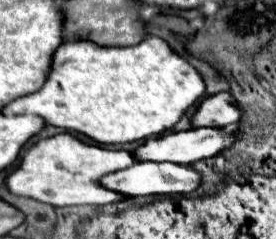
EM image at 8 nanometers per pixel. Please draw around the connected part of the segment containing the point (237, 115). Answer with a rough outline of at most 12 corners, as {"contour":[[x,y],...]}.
{"contour":[[229,91],[205,97],[193,127],[227,127],[243,117]]}

